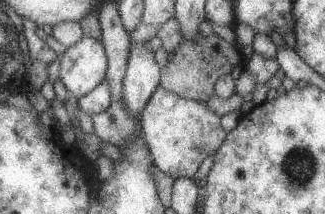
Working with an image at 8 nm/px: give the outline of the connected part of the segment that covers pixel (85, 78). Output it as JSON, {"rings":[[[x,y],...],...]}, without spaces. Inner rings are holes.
{"rings":[[[83,35],[59,57],[59,79],[76,98],[92,91],[105,78],[107,57],[100,39]]]}

